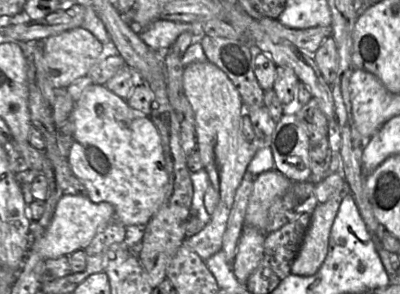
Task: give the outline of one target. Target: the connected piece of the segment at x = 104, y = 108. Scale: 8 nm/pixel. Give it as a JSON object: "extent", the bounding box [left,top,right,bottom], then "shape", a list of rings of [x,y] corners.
{"extent":[68,83,169,227],"shape":[[[96,83],[88,86],[75,102],[72,116],[75,131],[68,161],[72,173],[85,185],[87,196],[94,203],[111,203],[115,217],[126,227],[145,227],[162,205],[169,182],[161,137],[150,117],[132,109],[126,99],[110,91],[106,85]]]}

